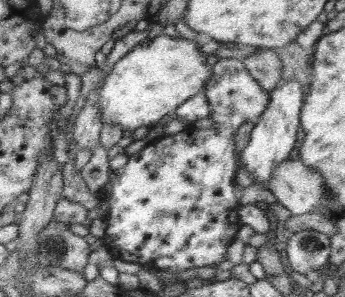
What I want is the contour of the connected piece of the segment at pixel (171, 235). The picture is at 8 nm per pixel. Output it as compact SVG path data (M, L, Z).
M236 58L218 59L212 67L212 76L206 82L205 97L210 105L210 116L215 124L214 130L186 128L174 136L163 136L152 140L140 152L130 156L128 163L113 171L102 198L107 198L109 212L108 223L103 239L115 258L125 258L125 262L134 262L158 271L176 274L206 265L225 266L224 255L229 244L236 238L242 223L242 206L235 196L235 178L239 164L234 157L236 150L233 135L244 122L260 120L266 110L272 94L264 91L262 85L248 73L245 64Z

